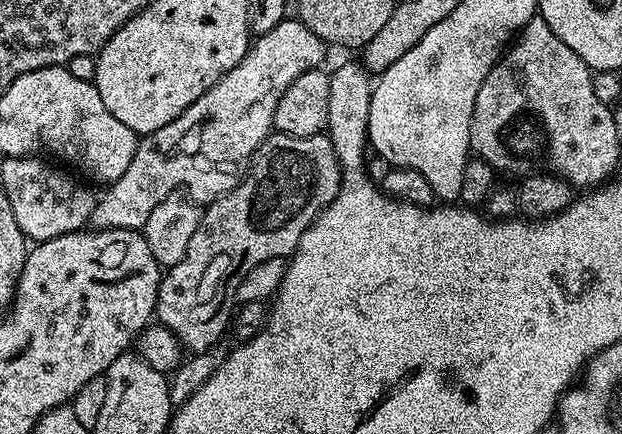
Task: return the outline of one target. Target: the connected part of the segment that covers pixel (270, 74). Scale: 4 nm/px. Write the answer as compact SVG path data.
M284 18L273 30L255 36L245 58L229 74L205 90L169 126L161 126L161 130L140 139L125 174L110 181L111 189L96 199L90 227L142 230L149 214L153 214L153 206L180 190L185 190L196 204L206 206L236 188L253 154L272 135L281 94L301 74L320 67L327 52L328 45L298 18Z

